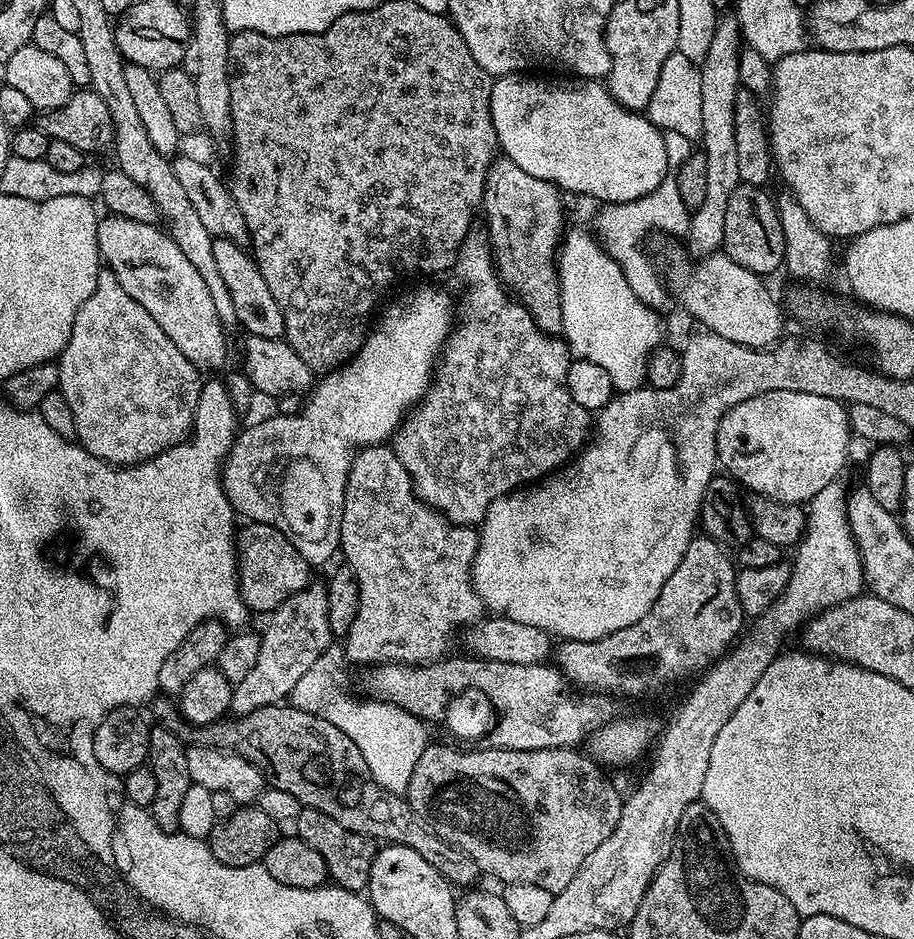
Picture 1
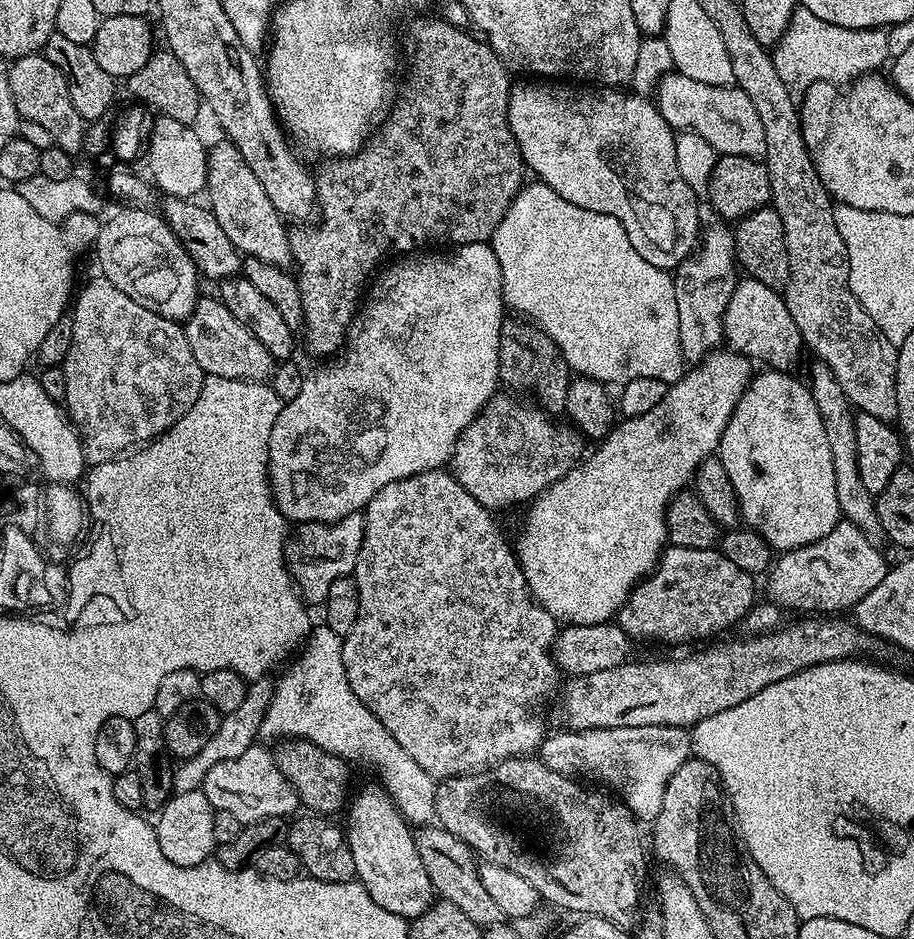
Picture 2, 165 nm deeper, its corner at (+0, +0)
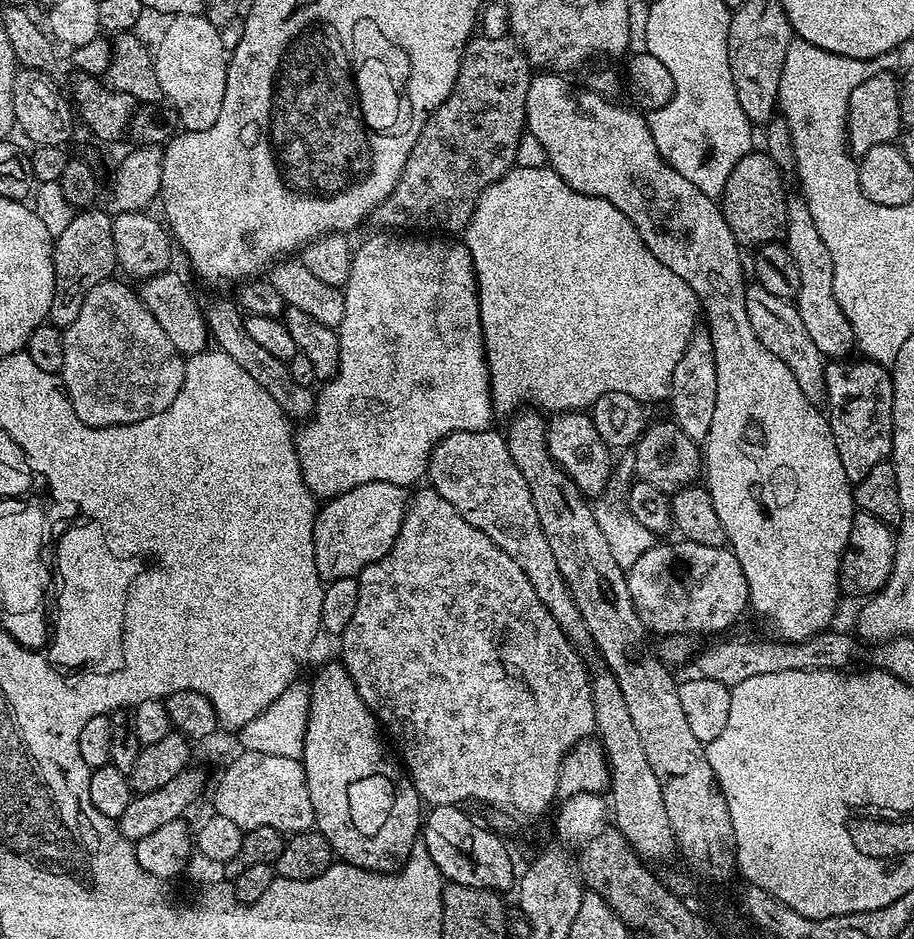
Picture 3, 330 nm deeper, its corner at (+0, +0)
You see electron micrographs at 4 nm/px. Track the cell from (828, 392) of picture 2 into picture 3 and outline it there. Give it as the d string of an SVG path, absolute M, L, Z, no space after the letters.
M755 282L745 287L744 293L746 294L746 314L750 318L750 326L754 334L758 334L758 342L762 342L762 346L766 346L770 354L782 358L782 362L790 366L790 374L794 374L794 379L802 389L802 394L806 394L806 398L810 398L812 404L819 405L825 399L826 358L820 353L818 346L814 346L814 338L810 338L810 333L806 331L795 303L770 294L770 290L766 290L761 284Z

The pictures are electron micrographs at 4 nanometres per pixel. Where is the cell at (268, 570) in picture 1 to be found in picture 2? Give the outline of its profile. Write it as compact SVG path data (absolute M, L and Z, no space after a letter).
M360 512L350 514L341 520L335 520L333 524L302 524L289 535L287 542L284 544L284 563L288 566L288 572L292 576L293 584L302 593L305 605L323 605L326 594L330 594L331 584L338 582L338 578L352 576L355 573L358 550L362 550L363 537L364 517Z

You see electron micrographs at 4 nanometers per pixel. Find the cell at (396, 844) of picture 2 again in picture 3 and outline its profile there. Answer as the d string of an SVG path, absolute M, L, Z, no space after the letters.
M335 663L317 670L308 694L310 710L302 763L314 806L314 828L330 842L343 863L368 872L398 872L413 859L422 832L422 801L394 759L350 674L343 663Z

